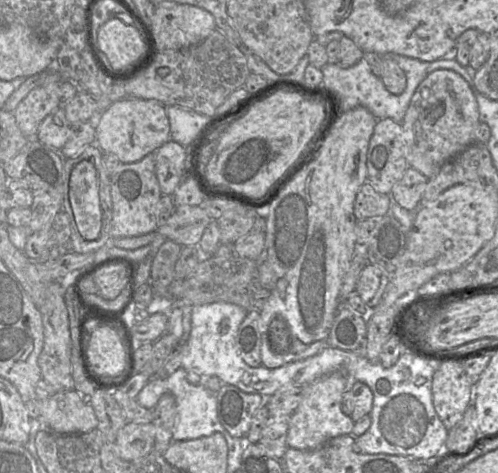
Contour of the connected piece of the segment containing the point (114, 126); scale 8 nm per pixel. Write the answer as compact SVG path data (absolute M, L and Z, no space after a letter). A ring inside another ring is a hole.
M125 98L110 105L95 120L95 133L101 151L115 155L121 163L140 161L171 139L166 106L141 98Z

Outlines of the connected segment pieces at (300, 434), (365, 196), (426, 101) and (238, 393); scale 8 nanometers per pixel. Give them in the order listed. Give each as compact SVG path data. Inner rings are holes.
M333 372L306 385L302 401L290 417L288 447L315 450L332 438L352 434L355 422L341 410L342 397L347 390L350 390L350 378L344 372Z
M370 182L362 185L354 203L357 220L383 217L390 213L391 199L388 194L378 192Z
M434 70L416 88L401 122L409 166L432 178L445 162L476 142L480 122L476 98L465 79L453 70Z
M223 384L216 393L220 423L234 438L245 439L254 415L266 402L261 394L245 393L230 384Z

